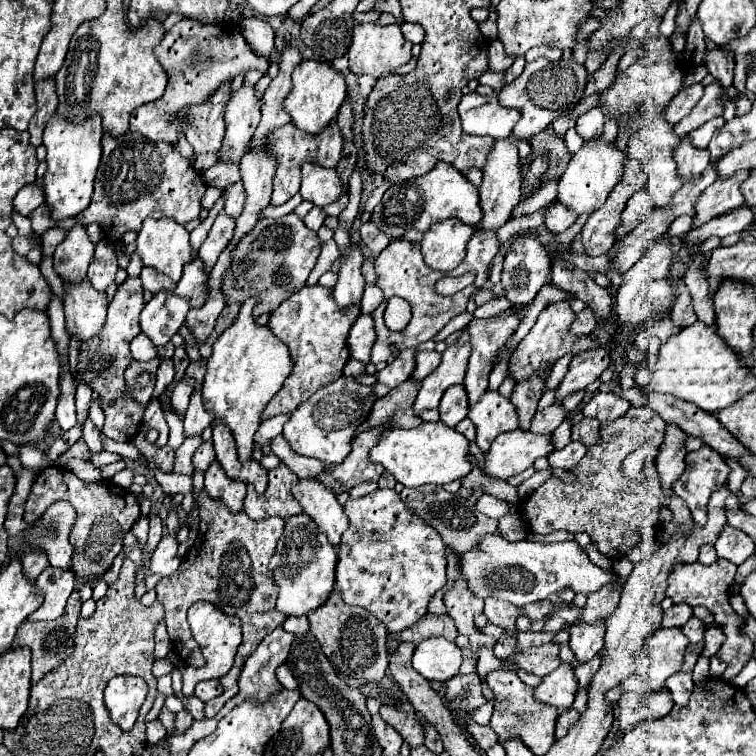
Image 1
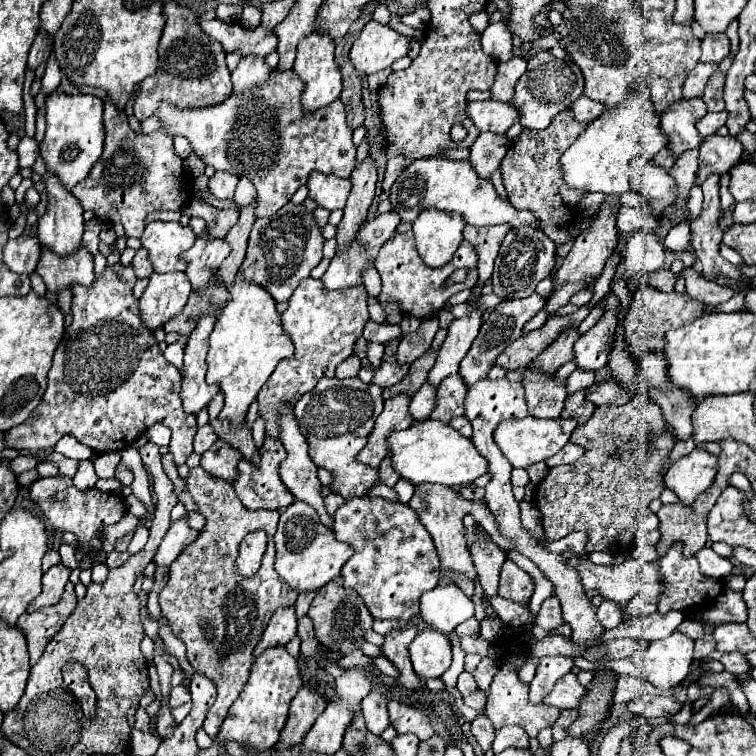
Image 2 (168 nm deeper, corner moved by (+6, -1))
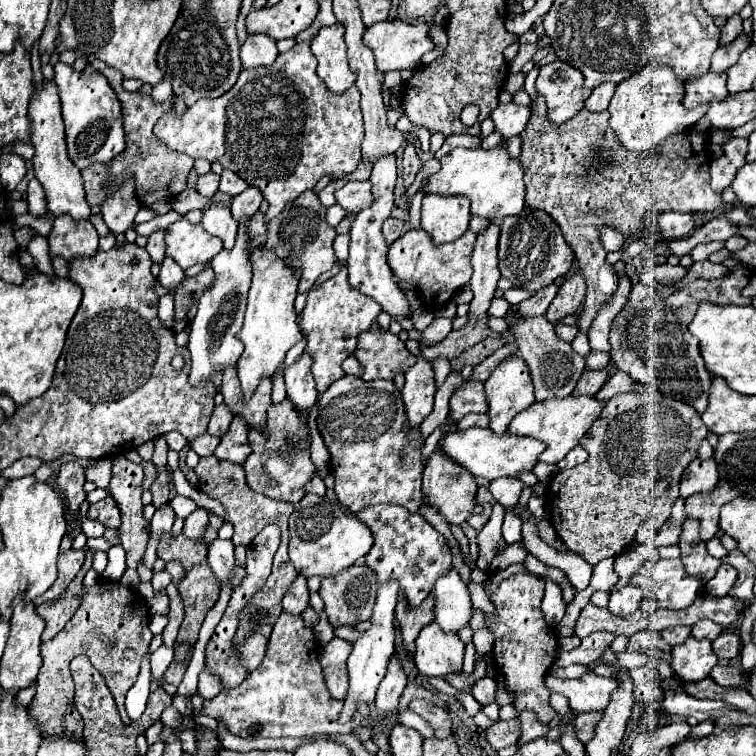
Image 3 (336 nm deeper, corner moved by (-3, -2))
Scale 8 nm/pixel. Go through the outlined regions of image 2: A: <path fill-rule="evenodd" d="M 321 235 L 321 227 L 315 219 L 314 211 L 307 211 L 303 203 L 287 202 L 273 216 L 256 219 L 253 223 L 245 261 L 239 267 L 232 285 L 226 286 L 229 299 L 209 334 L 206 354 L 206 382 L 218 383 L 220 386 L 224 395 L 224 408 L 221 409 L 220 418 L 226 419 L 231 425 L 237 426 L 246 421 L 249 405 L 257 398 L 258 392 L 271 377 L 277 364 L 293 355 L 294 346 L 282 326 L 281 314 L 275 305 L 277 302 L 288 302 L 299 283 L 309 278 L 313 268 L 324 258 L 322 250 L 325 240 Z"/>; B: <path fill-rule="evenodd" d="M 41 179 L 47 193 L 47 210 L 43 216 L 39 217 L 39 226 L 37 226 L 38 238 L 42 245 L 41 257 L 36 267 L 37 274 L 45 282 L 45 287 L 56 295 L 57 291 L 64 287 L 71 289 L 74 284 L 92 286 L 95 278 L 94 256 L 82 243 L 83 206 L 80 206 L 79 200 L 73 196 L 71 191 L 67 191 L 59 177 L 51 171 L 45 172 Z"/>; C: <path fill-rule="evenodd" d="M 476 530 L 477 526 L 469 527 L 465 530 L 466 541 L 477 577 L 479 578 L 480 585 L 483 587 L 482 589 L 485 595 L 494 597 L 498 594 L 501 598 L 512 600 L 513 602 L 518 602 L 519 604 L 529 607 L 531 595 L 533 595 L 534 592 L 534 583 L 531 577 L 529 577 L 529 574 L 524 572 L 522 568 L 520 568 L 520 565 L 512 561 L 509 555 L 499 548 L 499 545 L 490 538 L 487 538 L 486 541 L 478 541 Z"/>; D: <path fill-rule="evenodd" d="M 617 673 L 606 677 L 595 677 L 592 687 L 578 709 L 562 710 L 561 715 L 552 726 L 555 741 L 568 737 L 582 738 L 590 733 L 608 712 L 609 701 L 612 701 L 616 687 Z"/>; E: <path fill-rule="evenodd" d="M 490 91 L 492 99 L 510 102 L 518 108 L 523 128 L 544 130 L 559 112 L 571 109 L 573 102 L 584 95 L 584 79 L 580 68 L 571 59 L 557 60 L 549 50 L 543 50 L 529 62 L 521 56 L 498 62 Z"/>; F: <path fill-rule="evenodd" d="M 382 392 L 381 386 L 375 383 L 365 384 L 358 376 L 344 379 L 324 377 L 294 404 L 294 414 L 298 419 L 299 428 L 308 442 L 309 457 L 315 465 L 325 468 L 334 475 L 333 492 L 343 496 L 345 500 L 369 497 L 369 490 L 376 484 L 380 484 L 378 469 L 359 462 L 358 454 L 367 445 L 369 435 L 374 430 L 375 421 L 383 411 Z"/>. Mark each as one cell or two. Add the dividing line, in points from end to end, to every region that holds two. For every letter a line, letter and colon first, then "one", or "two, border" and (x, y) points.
A: two, border (238, 273), (240, 272), (248, 279), (261, 285), (276, 302)
B: two, border (82, 245), (79, 245), (66, 255), (60, 255), (46, 245), (42, 246)
C: two, border (509, 558), (502, 564), (499, 571), (496, 593)
D: two, border (578, 709), (579, 714), (567, 730), (570, 736)
E: two, border (528, 62), (526, 69), (516, 81), (514, 93), (510, 101)
F: one

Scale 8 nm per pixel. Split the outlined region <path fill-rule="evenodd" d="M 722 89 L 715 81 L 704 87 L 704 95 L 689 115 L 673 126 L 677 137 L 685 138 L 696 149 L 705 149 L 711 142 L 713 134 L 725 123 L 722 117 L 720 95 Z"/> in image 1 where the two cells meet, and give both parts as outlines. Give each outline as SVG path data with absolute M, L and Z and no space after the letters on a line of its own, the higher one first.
M715 81L704 87L704 95L697 105L691 109L689 115L673 126L673 133L677 137L684 138L686 133L698 129L707 121L722 116L722 104L720 104L720 95L722 89Z
M722 116L713 118L701 125L701 127L698 127L698 129L693 129L693 131L686 133L684 138L690 141L690 144L696 147L696 149L705 149L711 142L713 134L722 127L725 120Z

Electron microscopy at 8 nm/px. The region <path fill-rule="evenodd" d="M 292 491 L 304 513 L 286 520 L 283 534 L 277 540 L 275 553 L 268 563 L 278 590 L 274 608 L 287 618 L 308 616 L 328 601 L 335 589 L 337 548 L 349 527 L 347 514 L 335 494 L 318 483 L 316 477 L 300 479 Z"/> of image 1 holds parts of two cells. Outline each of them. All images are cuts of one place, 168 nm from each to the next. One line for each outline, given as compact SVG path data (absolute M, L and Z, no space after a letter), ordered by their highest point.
M314 476L300 479L292 491L304 514L316 523L317 530L326 535L333 548L340 547L349 520L333 491L318 483Z
M301 513L286 520L281 538L277 540L275 553L268 563L270 574L278 590L276 605L274 608L282 616L300 617L308 616L315 609L321 608L331 596L335 589L336 567L338 562L338 552L333 548L326 535L317 530L317 525L309 516Z

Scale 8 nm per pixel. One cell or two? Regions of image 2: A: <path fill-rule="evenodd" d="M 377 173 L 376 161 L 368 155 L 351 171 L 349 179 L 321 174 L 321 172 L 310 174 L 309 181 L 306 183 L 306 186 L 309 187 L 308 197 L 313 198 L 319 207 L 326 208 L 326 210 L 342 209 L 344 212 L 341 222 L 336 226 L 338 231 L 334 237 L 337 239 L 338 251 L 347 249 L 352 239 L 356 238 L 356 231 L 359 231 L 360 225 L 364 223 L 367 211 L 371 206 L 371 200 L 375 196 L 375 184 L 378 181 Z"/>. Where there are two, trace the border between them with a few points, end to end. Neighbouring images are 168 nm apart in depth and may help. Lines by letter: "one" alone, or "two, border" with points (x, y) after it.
A: two, border (350, 179), (351, 188), (343, 209)

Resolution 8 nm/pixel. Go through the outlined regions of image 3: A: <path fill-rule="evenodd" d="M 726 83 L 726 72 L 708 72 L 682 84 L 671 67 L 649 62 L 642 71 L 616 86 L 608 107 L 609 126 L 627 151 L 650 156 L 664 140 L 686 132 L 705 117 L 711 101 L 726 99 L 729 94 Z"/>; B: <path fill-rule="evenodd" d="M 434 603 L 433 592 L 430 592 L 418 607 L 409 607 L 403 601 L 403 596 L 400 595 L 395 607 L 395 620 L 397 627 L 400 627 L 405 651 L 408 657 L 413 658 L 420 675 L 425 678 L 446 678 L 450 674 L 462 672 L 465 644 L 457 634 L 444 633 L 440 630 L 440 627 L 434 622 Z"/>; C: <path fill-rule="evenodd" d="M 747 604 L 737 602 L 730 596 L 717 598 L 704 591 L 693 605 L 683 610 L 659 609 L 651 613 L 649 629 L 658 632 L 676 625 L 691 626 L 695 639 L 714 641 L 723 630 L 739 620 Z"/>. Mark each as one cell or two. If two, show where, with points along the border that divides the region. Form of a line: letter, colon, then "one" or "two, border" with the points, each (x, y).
A: two, border (685, 84), (682, 105), (688, 108), (700, 104), (707, 106)
B: two, border (433, 622), (429, 622), (414, 639), (413, 657)
C: two, border (691, 626), (696, 621), (707, 618), (714, 620), (724, 628)

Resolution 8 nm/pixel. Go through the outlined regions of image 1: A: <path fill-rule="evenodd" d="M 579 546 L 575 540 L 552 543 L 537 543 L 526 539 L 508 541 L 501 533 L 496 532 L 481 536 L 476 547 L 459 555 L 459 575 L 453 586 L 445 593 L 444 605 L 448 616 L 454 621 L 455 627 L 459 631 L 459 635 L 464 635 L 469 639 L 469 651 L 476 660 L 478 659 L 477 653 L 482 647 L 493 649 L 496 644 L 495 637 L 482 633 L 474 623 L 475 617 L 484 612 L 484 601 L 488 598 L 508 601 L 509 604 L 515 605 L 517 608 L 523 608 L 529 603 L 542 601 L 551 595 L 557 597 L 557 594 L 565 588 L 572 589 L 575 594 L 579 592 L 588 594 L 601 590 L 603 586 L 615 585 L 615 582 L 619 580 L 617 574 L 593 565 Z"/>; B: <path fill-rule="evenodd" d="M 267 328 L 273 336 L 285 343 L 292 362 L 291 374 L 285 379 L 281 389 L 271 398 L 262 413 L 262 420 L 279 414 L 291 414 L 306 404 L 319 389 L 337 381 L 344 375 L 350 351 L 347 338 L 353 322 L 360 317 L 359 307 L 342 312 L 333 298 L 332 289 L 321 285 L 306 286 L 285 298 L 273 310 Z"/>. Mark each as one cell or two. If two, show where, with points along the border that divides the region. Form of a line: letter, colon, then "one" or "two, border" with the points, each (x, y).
A: two, border (460, 571), (467, 583), (467, 587), (483, 602)
B: one

